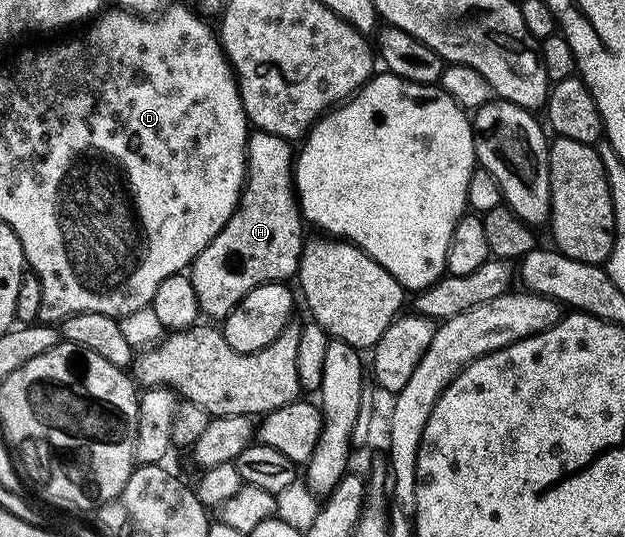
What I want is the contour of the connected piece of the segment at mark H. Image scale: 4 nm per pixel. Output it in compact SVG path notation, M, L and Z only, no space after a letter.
M255 130L250 136L250 143L246 146L246 188L242 191L242 203L232 221L228 221L216 241L212 241L212 245L208 245L204 253L200 253L200 257L188 271L196 289L199 312L205 318L207 315L210 319L225 321L244 301L244 297L248 297L248 293L269 283L289 284L301 268L304 250L301 231L302 227L304 228L304 220L294 190L296 151L290 147L293 146L287 140L266 135L259 130Z

